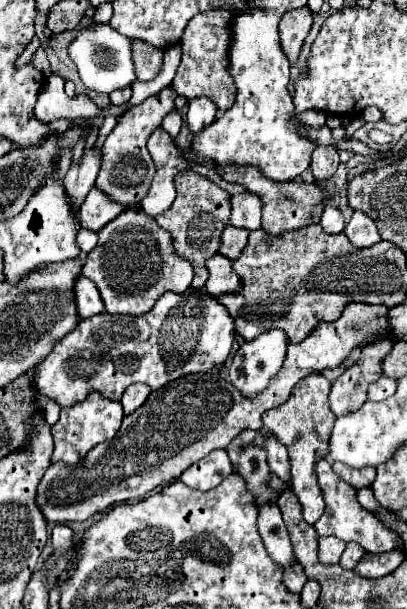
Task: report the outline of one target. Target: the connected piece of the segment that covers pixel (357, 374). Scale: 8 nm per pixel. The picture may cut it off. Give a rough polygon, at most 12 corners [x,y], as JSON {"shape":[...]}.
{"shape":[[391,340],[363,348],[329,392],[339,417],[367,400],[367,388],[381,378],[381,360]]}

